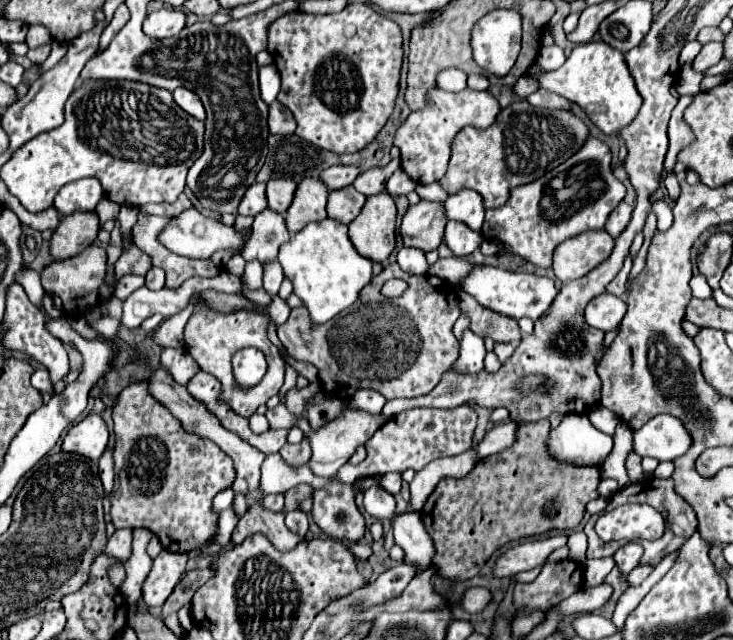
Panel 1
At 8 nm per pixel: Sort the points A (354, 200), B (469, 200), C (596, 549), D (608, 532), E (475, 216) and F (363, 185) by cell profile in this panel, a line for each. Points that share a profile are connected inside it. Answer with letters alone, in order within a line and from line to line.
A
B E
C
D
F

